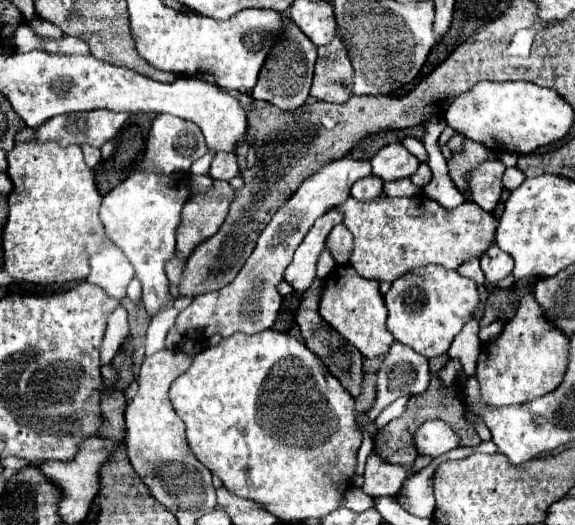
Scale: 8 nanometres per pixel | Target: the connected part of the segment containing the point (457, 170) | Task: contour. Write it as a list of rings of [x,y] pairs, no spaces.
[[[463,140],[463,148],[459,152],[451,152],[447,166],[449,166],[449,176],[453,180],[453,184],[457,186],[457,190],[465,196],[465,200],[471,200],[471,192],[469,192],[469,172],[473,168],[477,168],[479,164],[493,160],[495,154],[485,148],[481,142],[473,142],[473,140]]]

